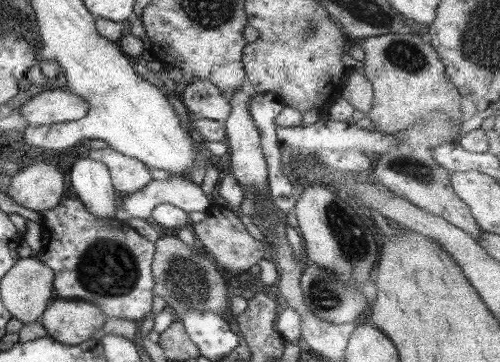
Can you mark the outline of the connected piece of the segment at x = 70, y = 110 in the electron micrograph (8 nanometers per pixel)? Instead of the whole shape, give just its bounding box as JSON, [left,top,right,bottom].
[19,84,86,129]

